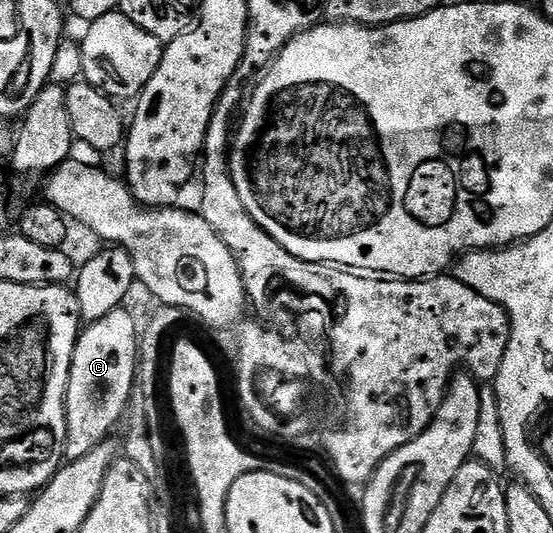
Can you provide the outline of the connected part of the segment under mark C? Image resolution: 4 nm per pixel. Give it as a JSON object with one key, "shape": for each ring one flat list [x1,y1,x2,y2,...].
{"shape":[[123,307,116,308,106,318,87,325,76,340,68,389,64,399,68,443,64,454,68,460,86,458,92,450,105,443,108,436,125,419,131,402,132,388,138,383,138,335,133,319]]}

